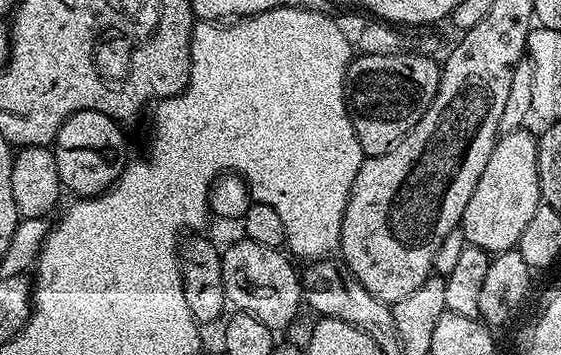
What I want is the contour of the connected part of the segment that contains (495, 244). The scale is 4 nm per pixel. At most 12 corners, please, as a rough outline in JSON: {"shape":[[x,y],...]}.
{"shape":[[538,138],[496,139],[461,228],[488,253],[518,248],[541,206]]}

